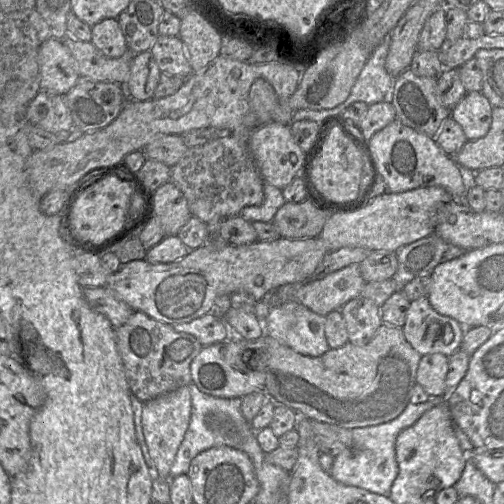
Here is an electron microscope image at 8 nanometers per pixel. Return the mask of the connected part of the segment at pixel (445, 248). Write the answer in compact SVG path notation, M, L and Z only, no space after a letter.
M433 233L395 252L398 269L391 279L396 282L398 291L401 291L408 282L418 277L430 276L437 265L459 258L467 251Z

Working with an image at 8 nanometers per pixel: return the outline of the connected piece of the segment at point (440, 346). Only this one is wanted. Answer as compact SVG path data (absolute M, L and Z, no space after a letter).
M421 297L410 303L402 330L407 342L421 356L441 353L450 357L459 350L466 328L439 314L427 297Z

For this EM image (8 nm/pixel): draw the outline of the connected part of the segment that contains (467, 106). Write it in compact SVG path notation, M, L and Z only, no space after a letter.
M468 92L451 110L451 117L462 127L468 140L476 140L488 133L492 108L482 92Z

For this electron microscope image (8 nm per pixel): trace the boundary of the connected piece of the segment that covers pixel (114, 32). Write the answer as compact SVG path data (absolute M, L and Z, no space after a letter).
M105 19L91 31L92 44L107 57L119 58L129 50L117 19Z

